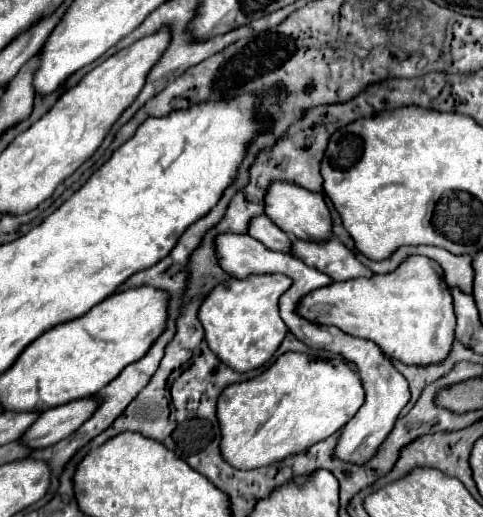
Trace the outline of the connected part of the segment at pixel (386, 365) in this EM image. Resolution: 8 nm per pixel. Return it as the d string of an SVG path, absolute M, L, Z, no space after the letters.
M331 328L331 330L333 332L329 334L333 336L333 342L329 344L329 350L341 354L343 358L347 358L349 362L357 366L363 388L365 388L365 404L345 424L341 440L337 444L337 456L353 464L365 464L377 452L377 448L387 438L387 434L393 430L393 424L401 408L409 402L409 386L403 374L397 372L397 368L391 364L391 360L381 352L381 348L375 342L369 342L365 338L353 338L337 328Z

